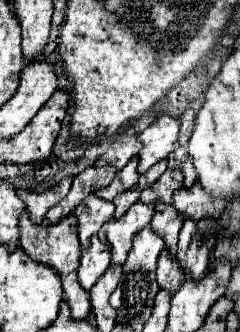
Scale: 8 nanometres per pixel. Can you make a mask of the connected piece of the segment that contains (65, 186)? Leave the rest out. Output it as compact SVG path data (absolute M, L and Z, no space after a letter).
M68 177L68 179L62 179L56 187L48 189L46 193L32 193L34 191L17 190L17 196L19 197L20 195L20 199L24 199L26 211L28 211L30 221L32 221L34 225L40 225L40 223L44 221L48 209L66 197L66 193L70 191L70 183L72 183L70 177Z

